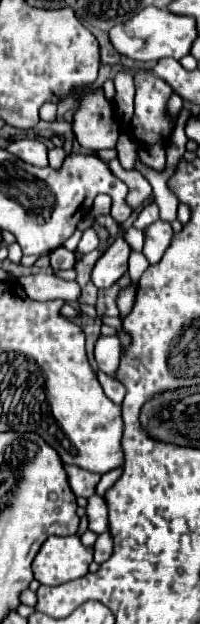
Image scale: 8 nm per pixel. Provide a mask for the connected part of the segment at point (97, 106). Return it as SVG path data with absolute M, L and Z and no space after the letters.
M103 91L83 93L73 119L73 131L81 147L89 151L113 149L121 131L115 119L115 105L103 97Z

